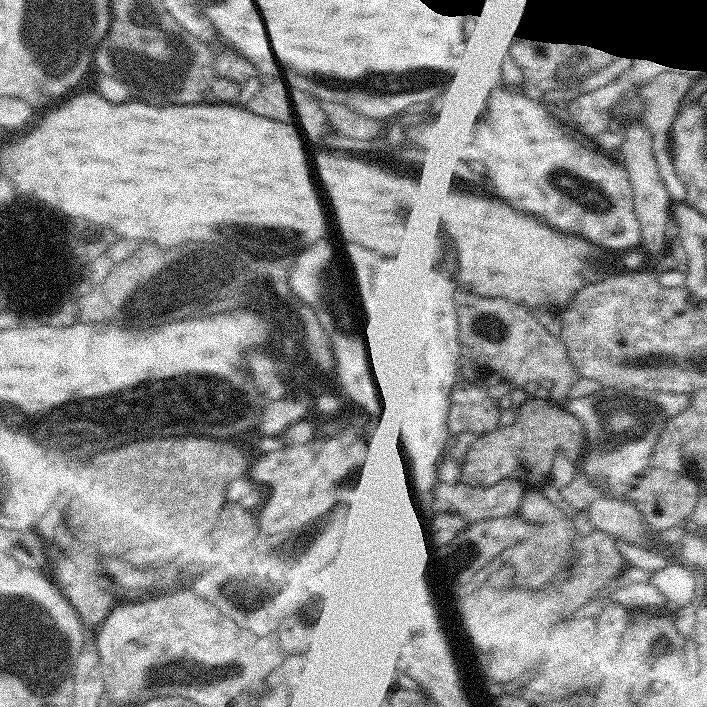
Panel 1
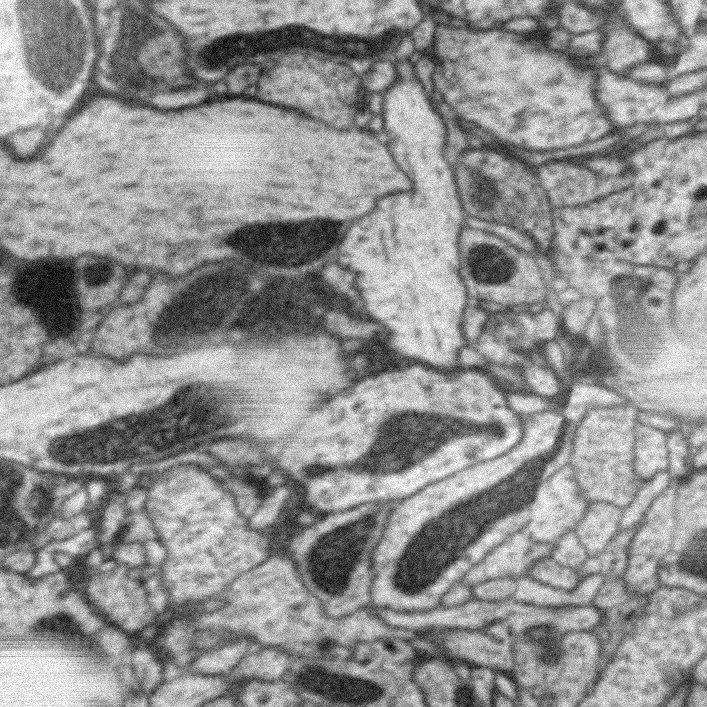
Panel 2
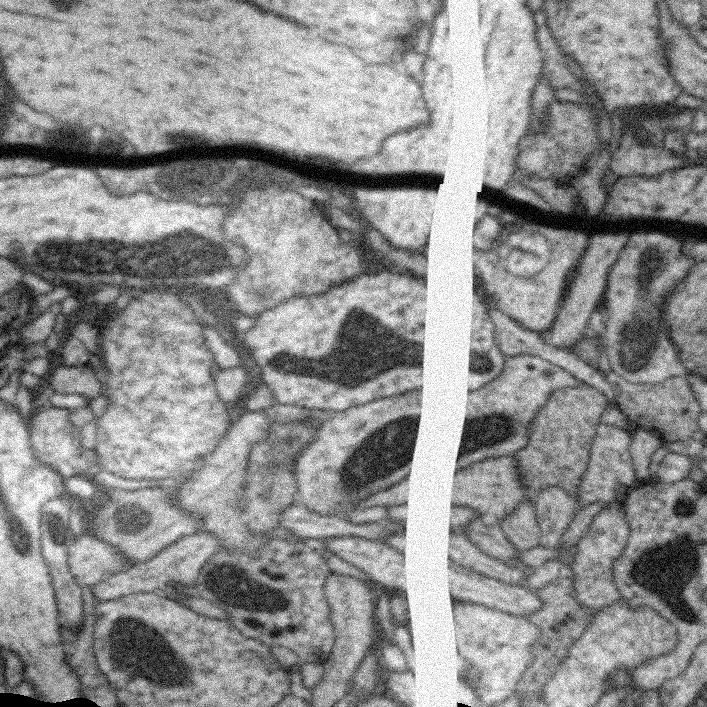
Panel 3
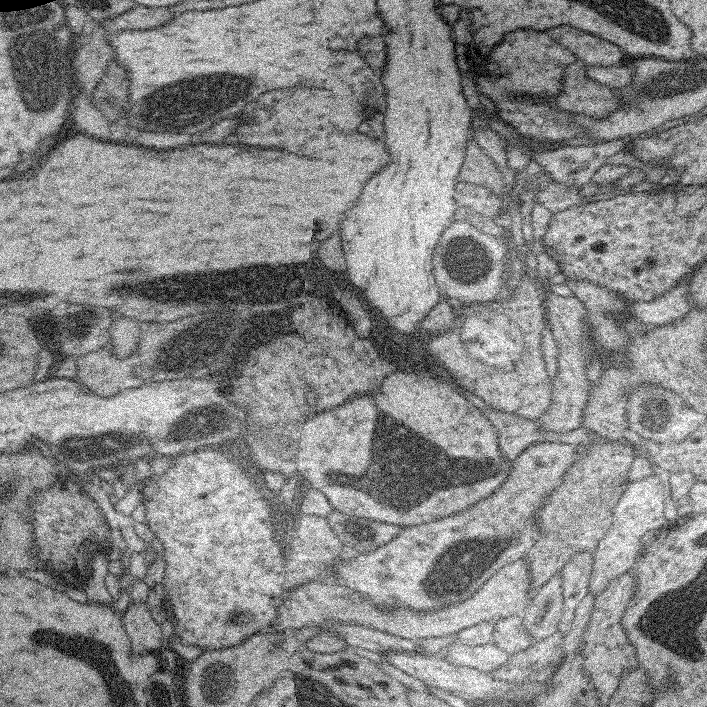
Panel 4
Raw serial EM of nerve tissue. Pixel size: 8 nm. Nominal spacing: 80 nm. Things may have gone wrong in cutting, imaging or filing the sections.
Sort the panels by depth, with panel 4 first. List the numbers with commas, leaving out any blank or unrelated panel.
4, 3, 2, 1

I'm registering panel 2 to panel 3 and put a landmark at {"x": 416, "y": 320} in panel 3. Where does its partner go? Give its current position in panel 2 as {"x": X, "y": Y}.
{"x": 458, "y": 398}

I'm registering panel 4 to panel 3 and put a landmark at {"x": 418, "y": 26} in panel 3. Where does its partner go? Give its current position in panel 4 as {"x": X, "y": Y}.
{"x": 377, "y": 88}

